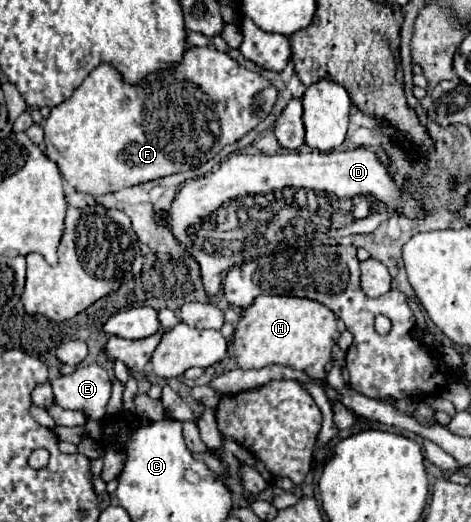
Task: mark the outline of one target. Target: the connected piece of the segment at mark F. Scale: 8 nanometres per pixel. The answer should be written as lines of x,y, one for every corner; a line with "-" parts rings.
213,46
189,48
181,64
149,74
135,86
125,84
113,66
99,64
71,94
71,98
51,110
43,124
45,152
57,162
65,182
71,188
101,196
169,174
185,172
189,168
199,168
215,158
227,144
237,142
261,120
265,120
273,110
275,98
277,90
267,78
247,70

